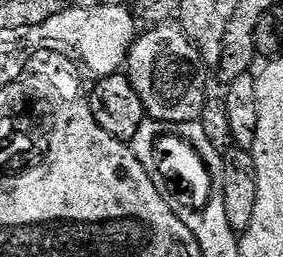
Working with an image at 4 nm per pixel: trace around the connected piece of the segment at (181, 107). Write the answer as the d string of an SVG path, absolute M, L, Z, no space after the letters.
M167 22L147 27L135 39L126 58L124 72L136 94L140 94L147 117L167 126L178 126L174 124L190 124L193 120L195 123L202 115L202 107L208 99L206 88L202 85L202 68L204 62L184 34L182 25Z

